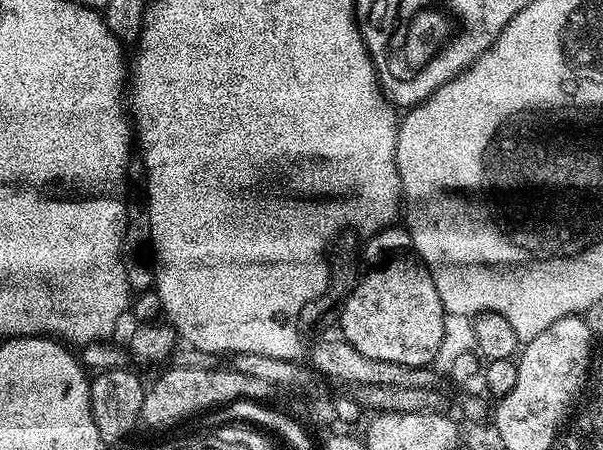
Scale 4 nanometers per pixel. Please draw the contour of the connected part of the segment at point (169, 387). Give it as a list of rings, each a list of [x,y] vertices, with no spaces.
[[[186,365],[183,369],[170,369],[162,373],[154,382],[149,382],[144,403],[142,404],[141,424],[151,425],[154,429],[170,429],[197,413],[226,406],[230,401],[250,400],[269,402],[272,386],[265,379],[256,379],[253,375],[244,375],[233,367],[226,369],[193,369]]]

